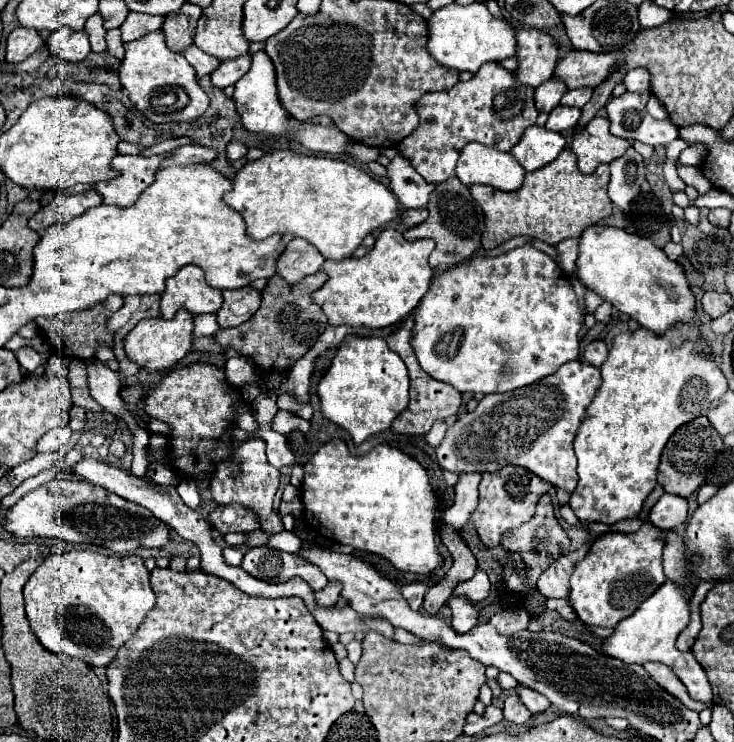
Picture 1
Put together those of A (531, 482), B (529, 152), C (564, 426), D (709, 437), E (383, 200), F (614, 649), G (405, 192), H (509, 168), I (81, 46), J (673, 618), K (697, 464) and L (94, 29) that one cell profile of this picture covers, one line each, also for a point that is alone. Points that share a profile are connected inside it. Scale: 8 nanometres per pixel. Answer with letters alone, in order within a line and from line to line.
A
B
C
D K
E
F J
G
H
I
L

